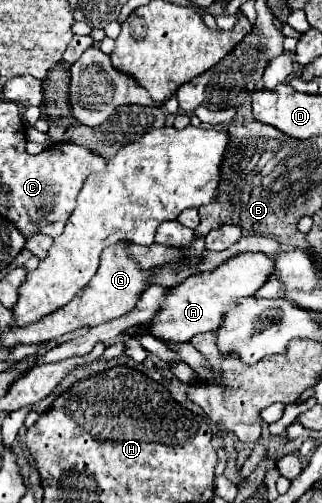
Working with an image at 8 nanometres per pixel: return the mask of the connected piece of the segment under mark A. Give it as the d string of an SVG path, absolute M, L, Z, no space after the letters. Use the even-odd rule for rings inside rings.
M241 253L213 271L197 273L187 277L183 283L171 287L163 301L163 307L153 315L153 319L143 325L147 333L163 343L187 343L197 333L215 331L223 319L225 309L237 305L239 299L251 297L273 271L273 261L265 253Z

